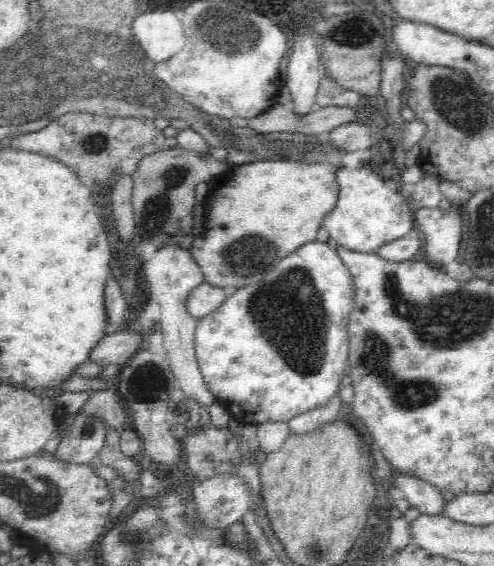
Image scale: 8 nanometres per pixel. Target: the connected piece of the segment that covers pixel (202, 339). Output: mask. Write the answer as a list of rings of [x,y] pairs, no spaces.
[[[313,241],[305,243],[295,252],[289,254],[276,263],[274,268],[262,277],[260,282],[237,288],[230,291],[228,299],[216,311],[205,315],[197,322],[194,331],[195,358],[199,364],[199,371],[203,376],[203,382],[207,390],[211,392],[213,401],[220,403],[240,423],[249,423],[255,426],[265,422],[288,422],[293,417],[307,413],[312,409],[324,406],[332,397],[338,395],[341,380],[345,375],[345,368],[348,365],[348,353],[350,348],[350,337],[348,334],[348,323],[353,311],[355,286],[353,278],[343,264],[337,250],[331,249],[326,243]]]

